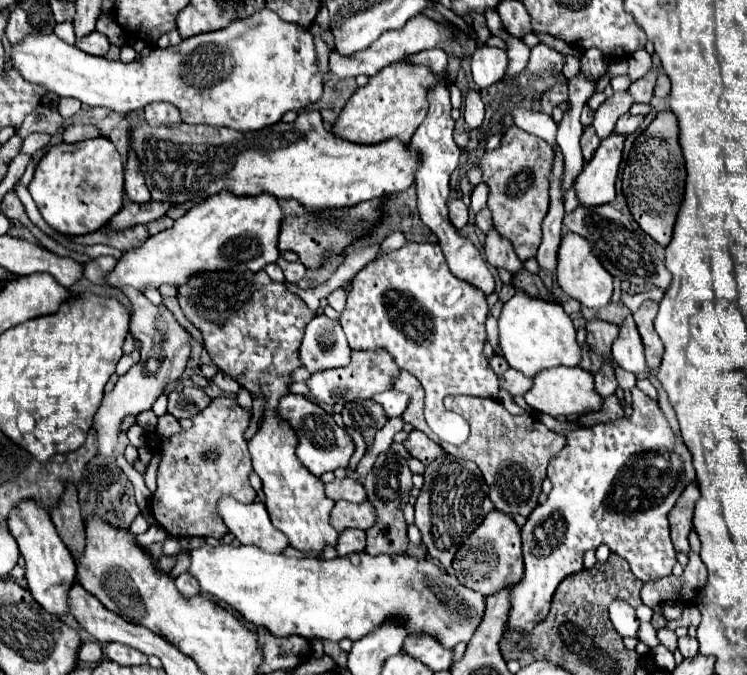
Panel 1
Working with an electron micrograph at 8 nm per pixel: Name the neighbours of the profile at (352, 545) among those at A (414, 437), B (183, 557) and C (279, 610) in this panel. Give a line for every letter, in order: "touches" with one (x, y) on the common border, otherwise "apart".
A: apart
B: apart
C: touches (351, 553)

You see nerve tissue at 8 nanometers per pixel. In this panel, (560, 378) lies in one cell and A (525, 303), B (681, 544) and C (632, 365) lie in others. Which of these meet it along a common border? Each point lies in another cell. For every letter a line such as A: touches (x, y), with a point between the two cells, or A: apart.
A: touches (552, 367)
B: apart
C: apart

